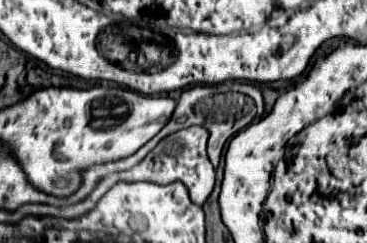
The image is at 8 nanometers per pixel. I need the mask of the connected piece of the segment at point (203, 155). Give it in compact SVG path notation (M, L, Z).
M189 126L189 128L183 128L179 132L173 132L169 136L165 136L137 166L133 166L131 170L125 170L125 172L115 172L115 174L109 174L105 178L101 178L95 186L95 190L83 198L81 202L73 204L73 206L47 206L47 204L25 204L25 206L19 206L17 210L25 214L37 214L37 216L61 216L61 218L71 218L71 216L79 216L79 212L87 212L91 210L99 198L107 192L107 188L111 188L111 184L119 182L119 180L127 180L127 182L135 182L135 180L149 180L149 182L155 182L155 184L169 184L169 182L175 182L175 180L181 180L187 190L189 190L189 196L195 204L203 204L207 200L207 196L211 194L213 186L215 186L215 170L213 170L213 164L209 162L207 158L207 138L209 138L209 132L203 128L203 126Z

